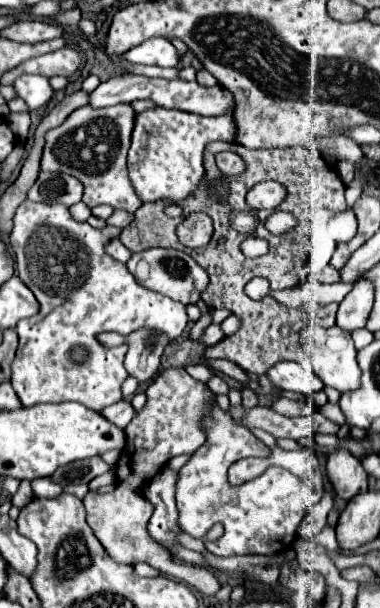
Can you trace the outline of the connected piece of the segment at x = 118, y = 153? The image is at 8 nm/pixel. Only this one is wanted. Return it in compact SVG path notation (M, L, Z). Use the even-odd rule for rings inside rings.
M116 104L108 108L82 106L74 110L58 128L46 132L40 168L46 172L66 172L84 184L82 202L88 208L110 204L116 210L136 212L142 206L126 168L126 154L134 130L134 108L130 104Z

